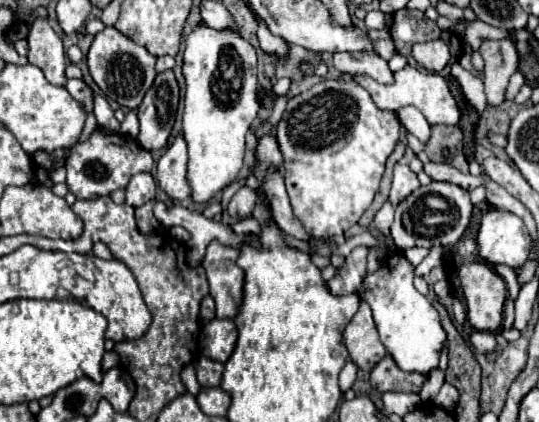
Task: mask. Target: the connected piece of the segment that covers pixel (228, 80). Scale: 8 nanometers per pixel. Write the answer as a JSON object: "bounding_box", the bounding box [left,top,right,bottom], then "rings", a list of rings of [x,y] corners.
{"bounding_box":[184,21,260,203],"rings":[[[204,21],[194,25],[184,47],[184,139],[188,143],[188,181],[192,199],[206,203],[222,187],[230,185],[242,169],[244,139],[260,111],[258,57],[250,41],[238,29],[214,31]]]}

